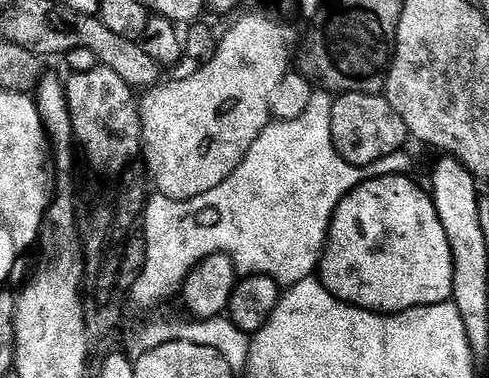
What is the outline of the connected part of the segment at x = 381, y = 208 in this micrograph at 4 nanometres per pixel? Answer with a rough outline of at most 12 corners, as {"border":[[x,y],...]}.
{"border":[[408,175],[339,202],[319,279],[392,314],[453,298],[433,197]]}

